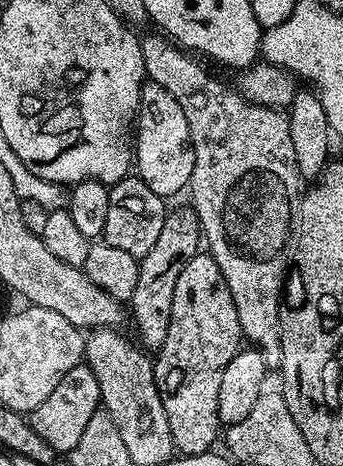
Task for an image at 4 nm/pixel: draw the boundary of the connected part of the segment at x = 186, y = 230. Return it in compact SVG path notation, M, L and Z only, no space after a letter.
M184 207L174 210L173 213L171 210L165 216L162 232L159 233L154 247L150 247L150 251L139 258L138 287L134 287L130 302L130 317L131 320L132 317L136 320L135 336L145 350L158 351L162 343L166 343L166 331L170 331L170 307L174 307L174 287L178 283L178 275L182 275L182 267L190 263L201 245L200 220L191 208Z

